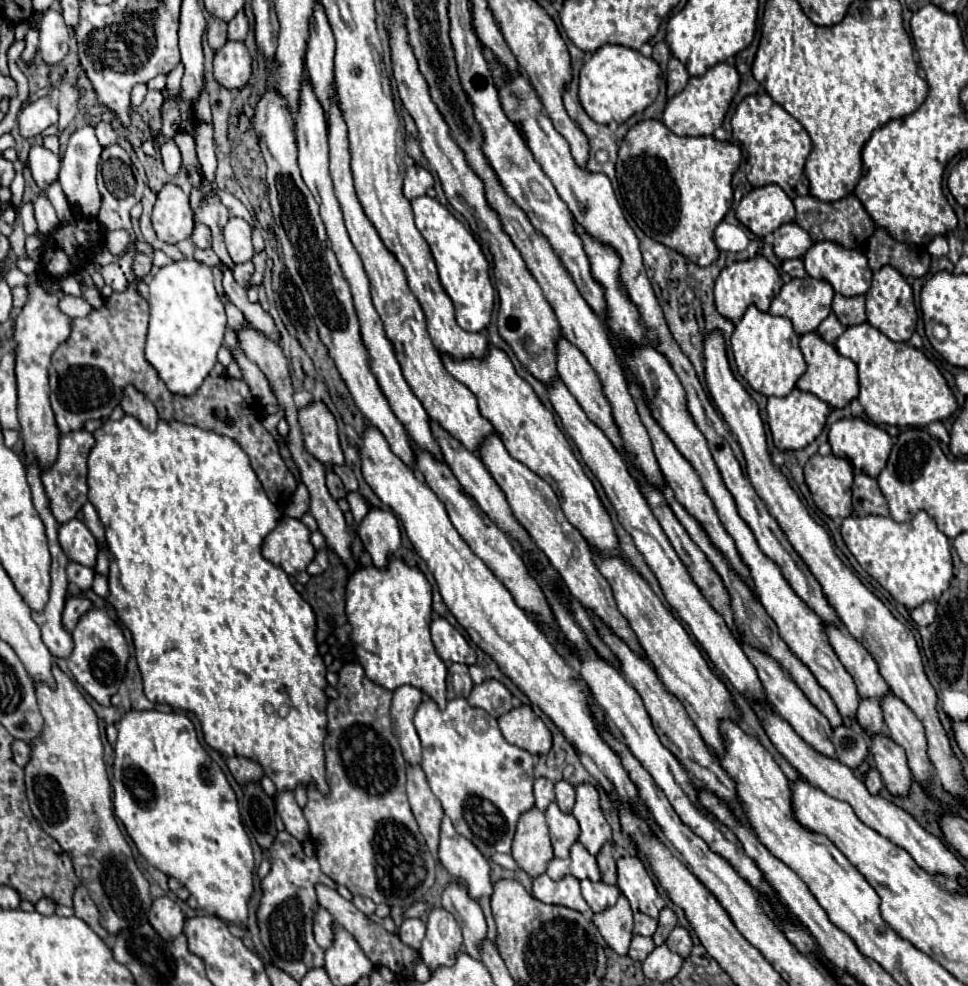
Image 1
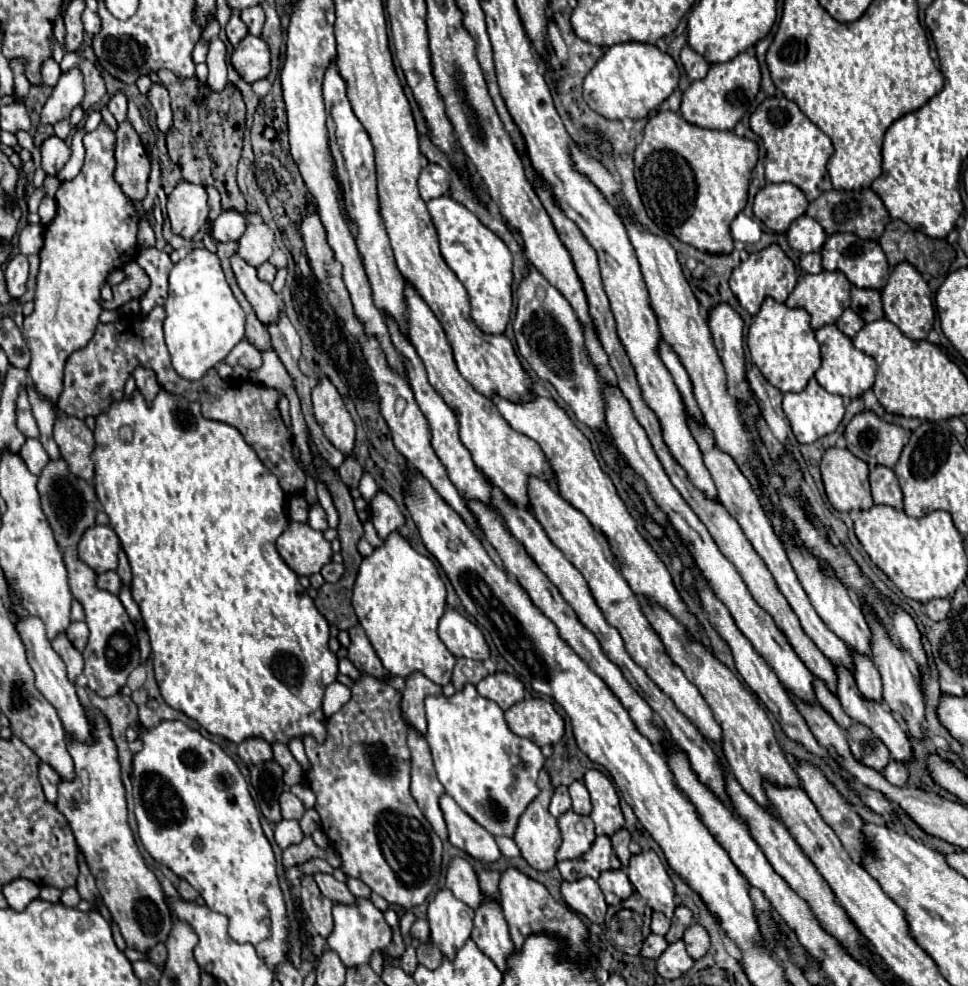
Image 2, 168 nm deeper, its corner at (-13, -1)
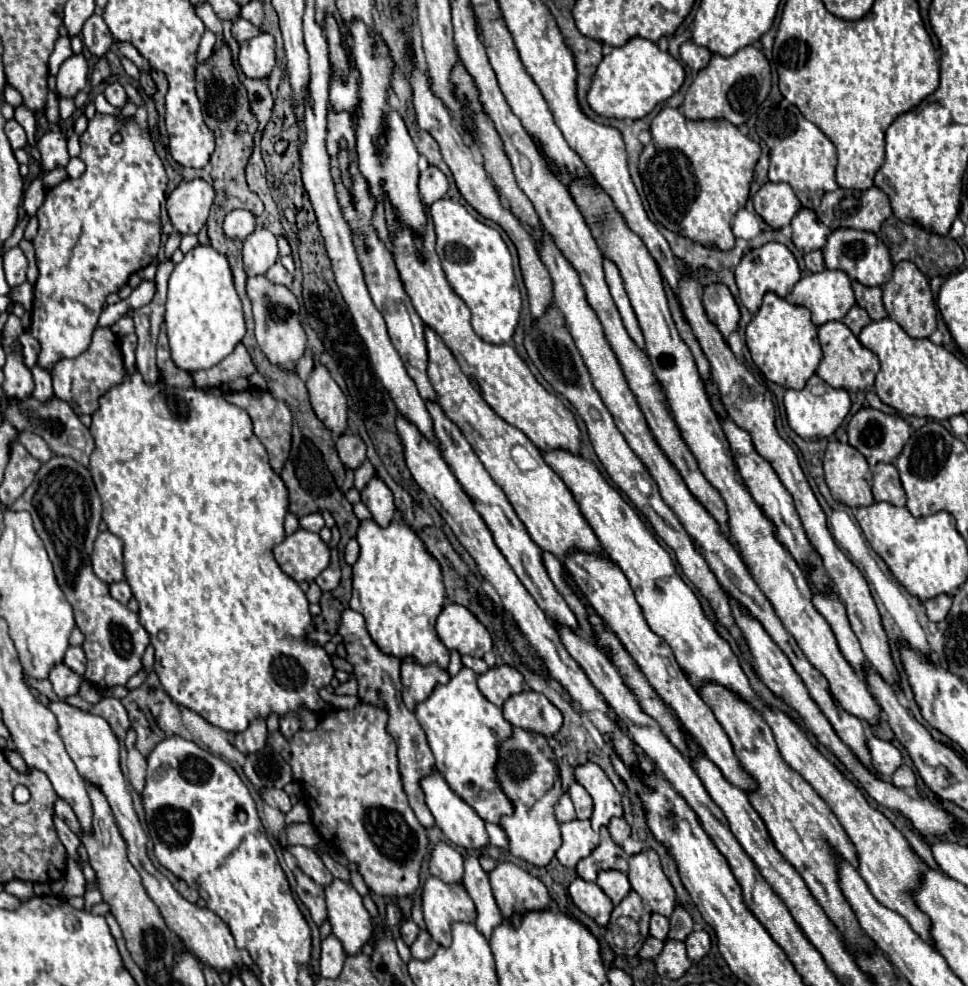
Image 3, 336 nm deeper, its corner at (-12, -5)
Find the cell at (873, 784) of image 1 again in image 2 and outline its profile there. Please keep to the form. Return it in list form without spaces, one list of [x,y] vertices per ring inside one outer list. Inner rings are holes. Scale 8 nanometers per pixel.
[[[892,760],[892,762],[884,768],[884,776],[886,776],[886,780],[888,780],[890,784],[894,784],[894,786],[904,786],[906,780],[908,780],[908,768],[906,768],[904,762]]]

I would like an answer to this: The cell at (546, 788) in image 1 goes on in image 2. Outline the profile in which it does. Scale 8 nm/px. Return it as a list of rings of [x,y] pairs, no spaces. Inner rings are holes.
[[[558,786],[554,790],[554,796],[552,796],[552,802],[550,802],[550,814],[554,818],[560,818],[564,812],[568,812],[572,808],[572,802],[570,802],[570,794],[568,794],[568,788],[566,786]]]

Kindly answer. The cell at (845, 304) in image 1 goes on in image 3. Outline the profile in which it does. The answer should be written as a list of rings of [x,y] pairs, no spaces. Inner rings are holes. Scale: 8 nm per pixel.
[[[855,280],[853,282],[853,292],[855,292],[857,306],[867,310],[871,320],[883,320],[883,318],[887,318],[887,312],[885,312],[883,302],[881,302],[881,288],[867,288],[867,286],[863,286],[863,284],[859,284]]]

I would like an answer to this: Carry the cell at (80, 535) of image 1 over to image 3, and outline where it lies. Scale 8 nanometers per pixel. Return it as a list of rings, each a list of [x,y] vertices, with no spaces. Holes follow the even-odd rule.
[[[99,532],[93,554],[91,554],[91,566],[97,578],[103,582],[121,582],[123,580],[123,542],[113,536],[111,532]]]

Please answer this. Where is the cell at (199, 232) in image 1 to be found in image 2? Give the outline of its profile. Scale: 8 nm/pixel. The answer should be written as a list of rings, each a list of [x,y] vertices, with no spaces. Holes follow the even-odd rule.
[[[222,212],[216,222],[214,222],[214,238],[216,242],[230,242],[230,240],[238,240],[244,234],[246,228],[246,218],[240,212]]]

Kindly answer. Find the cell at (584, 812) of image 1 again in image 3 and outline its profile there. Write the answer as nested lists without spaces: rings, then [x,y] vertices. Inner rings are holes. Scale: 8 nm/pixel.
[[[587,762],[583,766],[577,766],[575,778],[593,798],[591,824],[593,824],[595,832],[599,832],[601,826],[607,826],[611,818],[623,816],[621,796],[615,790],[615,786],[611,784],[611,780],[607,778],[607,774],[597,764]]]

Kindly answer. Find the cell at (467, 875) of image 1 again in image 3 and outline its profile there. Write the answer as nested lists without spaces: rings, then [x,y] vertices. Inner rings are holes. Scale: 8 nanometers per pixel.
[[[433,772],[431,776],[421,780],[421,788],[425,792],[425,802],[431,810],[431,814],[435,816],[437,826],[441,828],[441,832],[445,834],[445,838],[449,842],[453,842],[455,846],[461,846],[465,850],[483,850],[489,846],[489,836],[485,830],[485,822],[475,814],[475,810],[471,806],[467,806],[459,796],[455,796],[451,792],[451,788],[447,786],[447,782],[441,778],[439,772]]]

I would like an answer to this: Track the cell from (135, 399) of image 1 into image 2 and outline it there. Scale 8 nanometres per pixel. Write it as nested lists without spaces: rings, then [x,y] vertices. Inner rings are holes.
[[[138,366],[136,370],[134,370],[134,378],[136,378],[136,388],[144,394],[144,398],[148,400],[148,402],[152,402],[152,398],[158,394],[158,390],[160,390],[160,384],[158,384],[158,380],[156,380],[156,374],[152,372],[152,370],[148,370],[148,368],[144,368],[144,366]]]

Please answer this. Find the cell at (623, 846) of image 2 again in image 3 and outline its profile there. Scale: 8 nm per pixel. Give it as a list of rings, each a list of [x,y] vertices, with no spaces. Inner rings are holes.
[[[615,818],[615,820],[611,820],[611,824],[609,824],[607,828],[609,828],[609,834],[611,834],[613,842],[619,844],[619,846],[621,846],[623,840],[629,838],[629,834],[631,834],[631,828],[629,828],[629,824],[627,824],[623,818]]]

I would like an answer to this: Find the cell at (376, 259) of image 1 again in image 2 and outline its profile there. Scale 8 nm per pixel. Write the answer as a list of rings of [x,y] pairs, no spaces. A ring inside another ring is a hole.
[[[406,282],[406,306],[408,306],[408,324],[410,324],[410,342],[416,348],[418,356],[422,358],[428,380],[434,386],[434,390],[444,398],[444,402],[452,408],[460,422],[460,440],[462,444],[472,452],[472,458],[480,472],[492,480],[496,488],[500,488],[518,508],[530,510],[530,498],[528,498],[528,480],[540,478],[550,484],[552,490],[558,490],[558,482],[554,478],[554,472],[550,468],[548,458],[544,456],[538,442],[532,438],[514,432],[512,426],[502,418],[496,404],[488,400],[486,396],[478,394],[458,372],[452,348],[446,340],[446,334],[434,316],[434,312],[428,308],[428,304],[416,294],[416,290]]]

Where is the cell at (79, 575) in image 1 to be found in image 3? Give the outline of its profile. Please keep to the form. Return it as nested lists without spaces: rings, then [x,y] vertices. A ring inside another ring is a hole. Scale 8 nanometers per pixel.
[[[113,582],[113,584],[109,586],[109,592],[111,592],[111,596],[113,596],[115,600],[119,600],[121,604],[127,604],[129,598],[131,598],[131,588],[129,588],[127,582]]]

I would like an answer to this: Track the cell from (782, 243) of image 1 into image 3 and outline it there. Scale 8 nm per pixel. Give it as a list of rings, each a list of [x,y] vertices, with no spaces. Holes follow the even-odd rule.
[[[801,208],[799,214],[791,220],[791,228],[793,228],[793,244],[795,248],[803,250],[803,252],[813,252],[813,250],[821,250],[827,242],[827,234],[829,228],[817,220],[815,212],[809,208]]]

